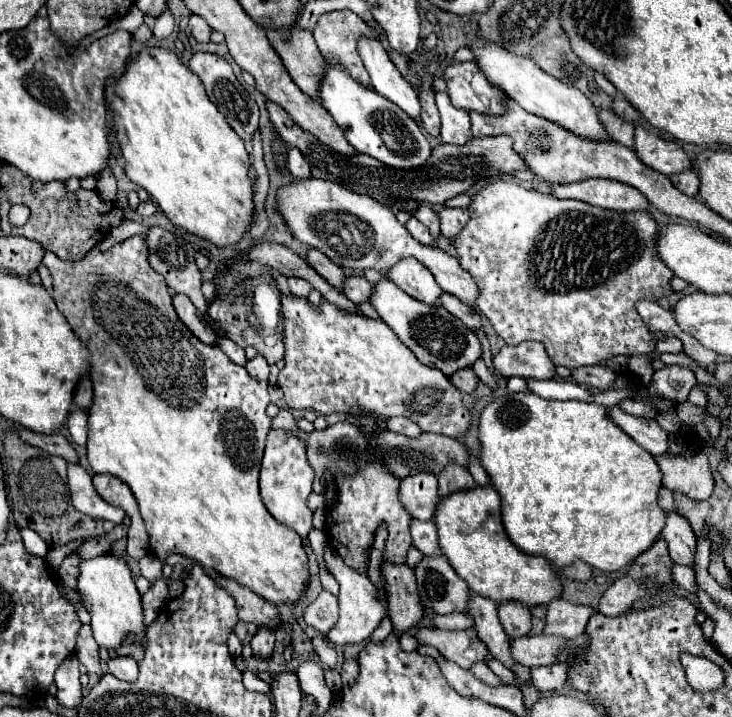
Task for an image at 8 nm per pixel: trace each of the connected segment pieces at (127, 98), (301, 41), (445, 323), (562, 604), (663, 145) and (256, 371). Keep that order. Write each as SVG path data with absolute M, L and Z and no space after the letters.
M144 49L128 63L122 77L106 89L114 117L116 137L126 159L126 175L144 187L166 217L188 233L216 247L236 245L254 221L254 181L250 177L250 153L222 113L206 95L202 81L168 49Z
M296 27L288 35L290 35L290 39L284 41L282 33L268 31L268 39L274 45L274 49L278 51L278 55L282 57L294 83L298 83L298 87L306 95L318 99L318 91L320 91L320 83L322 83L322 77L326 71L326 63L314 43L312 31Z
M390 279L380 281L374 287L374 297L370 301L380 313L382 321L398 335L398 339L412 349L420 363L440 369L446 377L454 375L458 369L472 367L476 359L482 357L482 345L472 329L468 329L460 319L454 319L444 307L424 305L398 289Z
M554 599L548 605L544 633L574 639L584 633L590 615L592 615L592 609L588 609L588 607L578 607L578 605L564 601L564 599Z
M636 127L634 135L634 149L636 155L652 169L658 169L664 175L682 173L692 167L690 157L684 153L680 143L664 141L652 133L648 133L644 127Z
M256 355L252 361L246 363L246 371L258 381L266 381L270 375L270 365L266 363L266 359L262 355Z

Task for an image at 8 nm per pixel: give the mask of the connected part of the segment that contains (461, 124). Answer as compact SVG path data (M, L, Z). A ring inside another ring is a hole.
M436 93L436 105L442 117L442 129L440 129L442 143L466 145L472 139L470 137L470 115L454 107L446 93Z

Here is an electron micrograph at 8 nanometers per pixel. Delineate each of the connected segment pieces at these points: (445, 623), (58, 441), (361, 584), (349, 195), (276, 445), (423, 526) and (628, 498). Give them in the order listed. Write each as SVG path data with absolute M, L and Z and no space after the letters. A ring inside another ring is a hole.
M426 611L426 615L436 623L438 629L470 629L474 627L474 621L468 613L452 613L452 615L432 615L432 611Z
M22 429L18 435L22 437L22 441L26 441L26 443L32 445L32 447L40 447L40 449L44 449L44 451L50 453L50 455L64 457L68 463L78 463L76 449L74 449L74 447L66 441L66 437L60 435L60 433L40 435L40 433L34 433L34 431L30 431L30 429Z
M326 547L326 567L328 571L336 577L339 584L338 594L338 621L336 625L328 632L327 637L333 645L348 645L348 643L362 643L366 641L372 631L380 625L380 621L386 617L386 605L384 601L378 597L378 591L374 589L374 585L370 583L368 577L356 573L354 569L350 569L342 557L338 557L334 553L332 547Z
M312 177L304 181L292 181L286 187L282 187L278 191L278 211L284 215L286 225L298 241L308 243L314 249L320 249L330 261L334 261L340 267L360 271L388 271L400 259L414 257L432 271L438 285L446 293L456 295L470 307L476 305L478 287L472 275L460 267L458 259L444 253L438 247L418 243L414 237L410 237L404 225L398 223L396 215L390 211L388 205L368 195L360 195L338 183Z
M270 429L266 437L264 459L260 465L260 495L274 519L292 527L302 539L306 539L308 531L312 529L312 511L306 505L306 499L312 493L312 481L314 469L310 467L306 457L306 443L296 433ZM270 459L278 459L282 463L274 463Z
M412 521L412 539L414 539L414 547L418 551L422 551L424 555L442 555L442 549L438 545L438 533L436 533L436 525L432 521Z
M532 391L494 399L480 415L482 465L502 497L504 527L522 551L544 555L558 569L576 559L600 571L616 571L644 553L662 533L666 511L658 505L662 471L654 455L636 445L608 417L608 407L586 401L542 399Z

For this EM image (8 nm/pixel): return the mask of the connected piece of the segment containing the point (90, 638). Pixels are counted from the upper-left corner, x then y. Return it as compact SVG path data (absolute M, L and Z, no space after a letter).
M82 625L80 633L78 633L78 643L76 643L76 657L88 669L88 675L98 675L100 677L102 667L100 667L98 651L100 651L100 647L94 641L94 635L90 633L90 625Z

